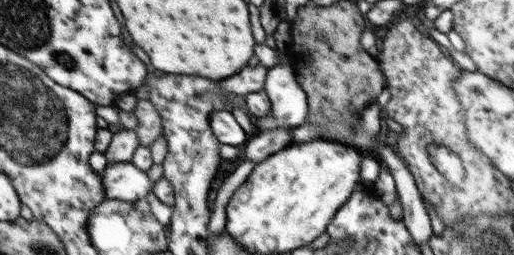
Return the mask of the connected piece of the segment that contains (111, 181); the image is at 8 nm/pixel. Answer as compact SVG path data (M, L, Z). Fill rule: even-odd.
M111 163L103 171L107 197L121 201L145 200L152 189L151 180L145 171L131 163Z

